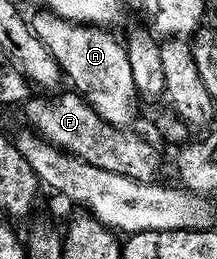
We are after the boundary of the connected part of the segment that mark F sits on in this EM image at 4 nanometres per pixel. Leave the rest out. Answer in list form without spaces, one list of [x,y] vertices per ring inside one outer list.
[[[67,90],[53,101],[30,99],[28,108],[32,131],[47,143],[99,170],[111,170],[111,174],[123,174],[132,180],[149,182],[156,177],[153,175],[160,170],[161,164],[163,168],[163,156],[161,160],[160,154],[143,137],[136,136],[128,127],[109,125],[73,90]]]

